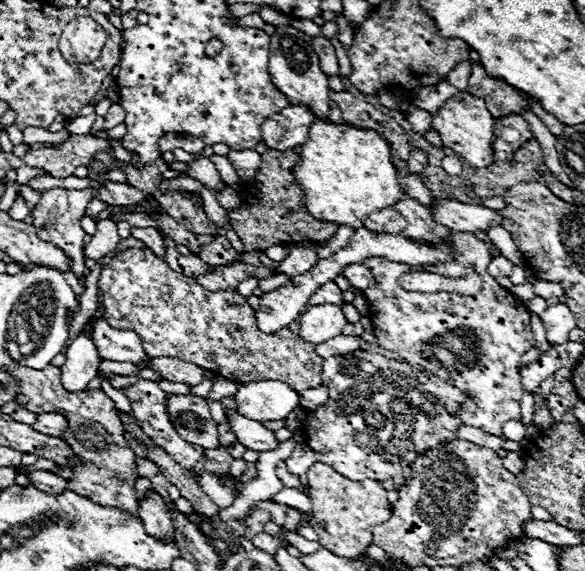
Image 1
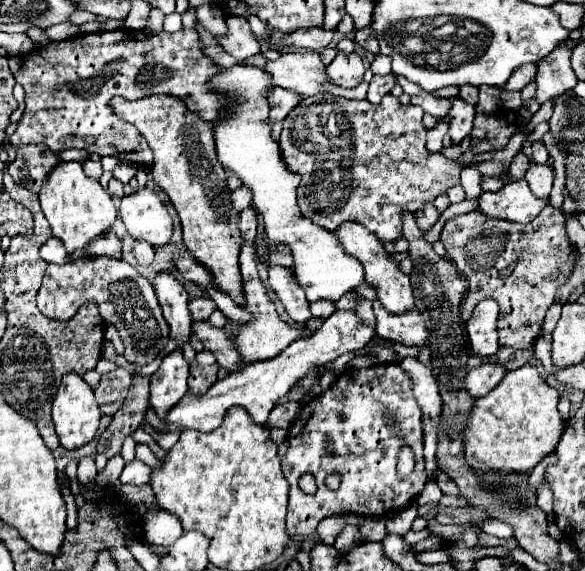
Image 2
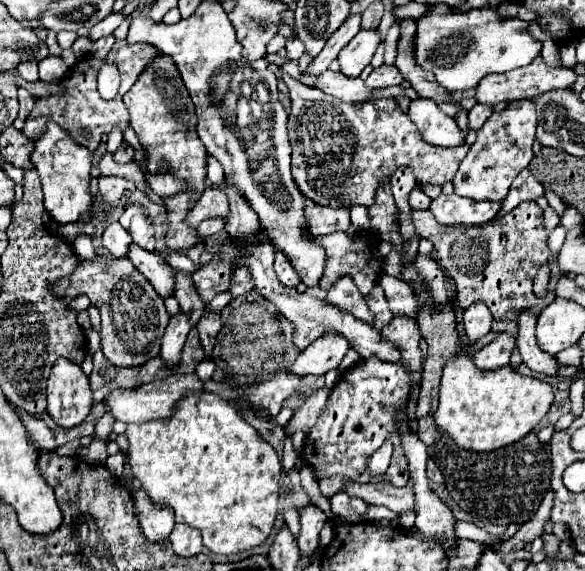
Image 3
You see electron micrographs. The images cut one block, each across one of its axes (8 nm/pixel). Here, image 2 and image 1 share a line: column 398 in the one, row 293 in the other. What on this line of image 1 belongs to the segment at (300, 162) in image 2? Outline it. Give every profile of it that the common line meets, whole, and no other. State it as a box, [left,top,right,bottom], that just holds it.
[98,248,322,392]

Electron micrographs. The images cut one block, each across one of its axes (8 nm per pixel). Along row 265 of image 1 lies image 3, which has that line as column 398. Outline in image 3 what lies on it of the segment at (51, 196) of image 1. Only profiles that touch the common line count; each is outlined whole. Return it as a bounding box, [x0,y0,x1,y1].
[366,64,402,88]

